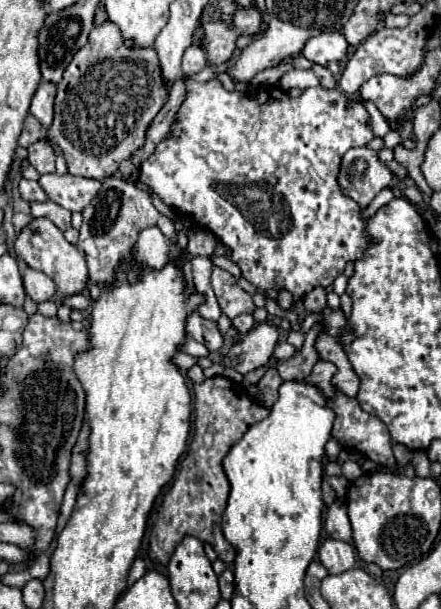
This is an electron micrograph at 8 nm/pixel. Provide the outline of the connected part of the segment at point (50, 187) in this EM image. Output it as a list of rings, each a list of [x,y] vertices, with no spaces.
[[[70,173],[40,175],[38,183],[50,201],[62,205],[68,211],[82,211],[100,189],[100,181],[74,177]]]

